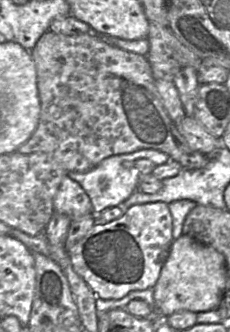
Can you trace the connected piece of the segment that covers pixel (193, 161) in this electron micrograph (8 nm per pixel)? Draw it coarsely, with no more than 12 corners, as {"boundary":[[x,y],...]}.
{"boundary":[[50,30],[30,54],[41,111],[18,153],[66,172],[192,150],[146,56]]}

